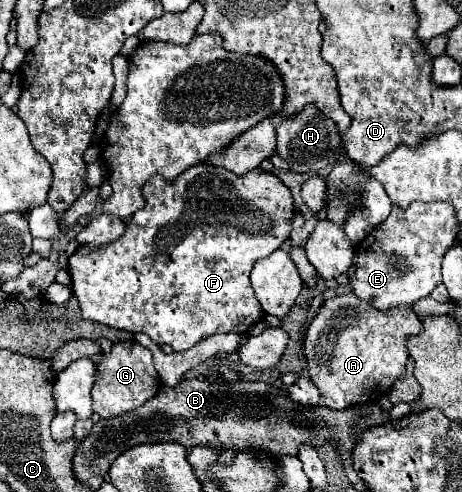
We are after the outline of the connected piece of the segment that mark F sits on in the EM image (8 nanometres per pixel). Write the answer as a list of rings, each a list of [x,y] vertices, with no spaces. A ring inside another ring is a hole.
[[[206,162],[196,164],[194,168],[188,168],[184,174],[176,176],[174,180],[164,180],[162,176],[150,176],[148,182],[142,188],[142,196],[146,200],[146,206],[142,210],[138,210],[128,222],[126,222],[126,230],[124,234],[112,242],[110,246],[104,248],[90,248],[90,246],[80,246],[68,260],[68,272],[72,278],[72,292],[80,302],[80,310],[82,316],[86,320],[94,320],[118,330],[128,330],[128,332],[144,332],[148,334],[156,344],[170,344],[176,352],[188,350],[192,346],[196,346],[200,340],[218,334],[218,332],[238,332],[238,334],[246,334],[248,328],[252,324],[256,324],[258,320],[262,320],[262,308],[260,302],[254,296],[252,284],[250,284],[250,272],[254,268],[254,264],[266,256],[270,256],[276,248],[282,246],[282,242],[290,236],[292,230],[292,216],[294,216],[294,202],[292,202],[292,194],[290,190],[284,186],[284,182],[272,174],[266,172],[262,168],[254,168],[244,176],[236,176],[234,172],[228,172],[224,168],[218,166],[210,166]],[[232,224],[252,224],[252,234],[232,226]]]

